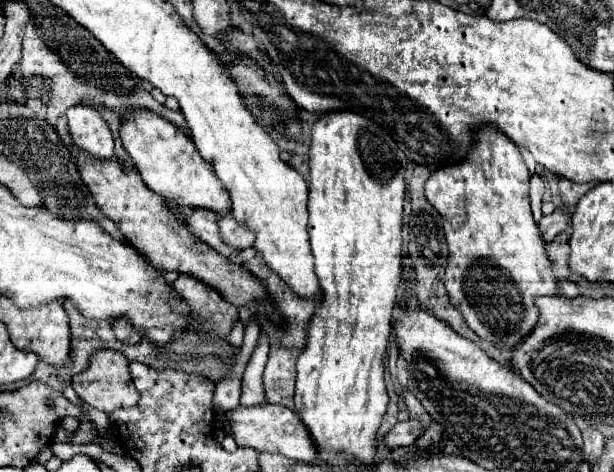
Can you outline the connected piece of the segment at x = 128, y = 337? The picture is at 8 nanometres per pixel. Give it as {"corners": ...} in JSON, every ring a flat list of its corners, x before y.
{"corners":[[118,319,116,323,112,323,114,327,114,335,120,343,128,343,128,345,135,345,140,343,142,335,140,331,136,331,126,319]]}

